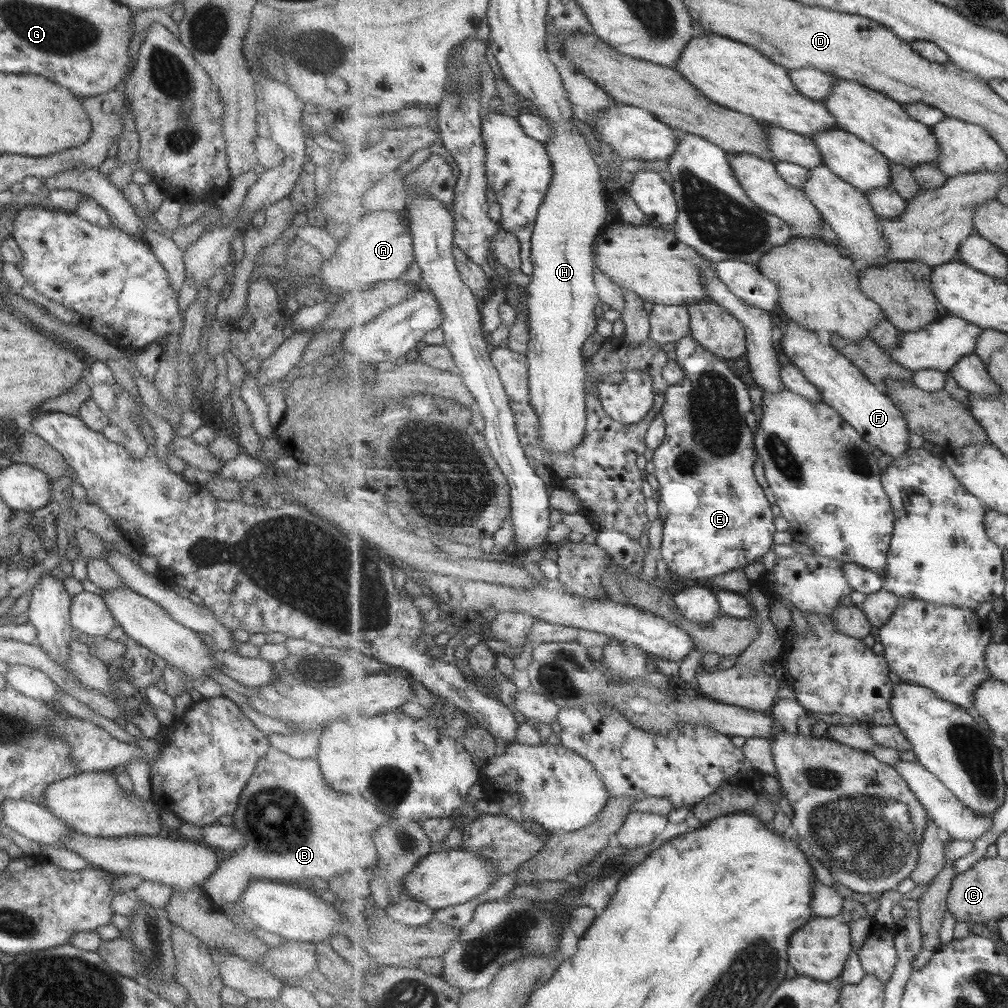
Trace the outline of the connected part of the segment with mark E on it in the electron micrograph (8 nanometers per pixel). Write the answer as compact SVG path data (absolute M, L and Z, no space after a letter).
M692 335L684 336L675 343L676 361L683 367L685 373L685 381L679 385L670 385L666 392L666 401L662 412L667 421L666 435L662 445L656 448L653 453L654 466L656 471L654 476L660 484L660 499L658 501L658 519L663 521L663 544L657 551L668 566L669 572L673 572L683 579L696 578L712 578L715 580L717 576L727 574L731 570L739 570L753 564L759 556L765 556L769 550L773 550L773 534L775 534L775 514L771 510L771 502L765 498L763 488L759 486L759 482L755 480L753 474L753 466L759 458L757 449L755 448L754 438L759 428L759 421L755 418L753 412L753 402L749 396L749 388L747 384L737 377L735 373L729 369L730 364L721 359L710 349L705 348L699 341L695 340Z

